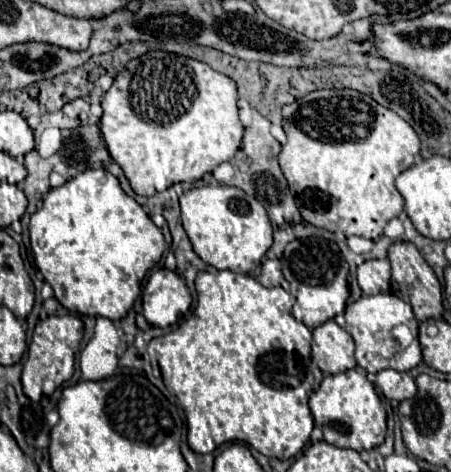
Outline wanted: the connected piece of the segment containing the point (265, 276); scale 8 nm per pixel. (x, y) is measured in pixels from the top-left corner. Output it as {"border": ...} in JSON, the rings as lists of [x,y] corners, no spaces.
{"border":[[[268,258],[268,260],[264,260],[262,272],[260,272],[260,276],[258,276],[258,282],[260,282],[262,286],[268,286],[268,288],[280,286],[280,282],[282,282],[282,270],[280,270],[280,260],[278,260],[278,258]]]}

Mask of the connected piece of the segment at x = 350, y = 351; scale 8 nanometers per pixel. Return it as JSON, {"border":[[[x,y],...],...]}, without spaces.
{"border":[[[334,320],[314,328],[312,332],[312,360],[324,374],[340,374],[356,368],[354,340]]]}

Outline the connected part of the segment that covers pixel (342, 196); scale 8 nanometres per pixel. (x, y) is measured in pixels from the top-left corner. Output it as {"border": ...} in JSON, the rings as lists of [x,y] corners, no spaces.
{"border":[[[346,88],[310,92],[284,106],[282,116],[288,142],[282,146],[278,160],[302,218],[328,232],[342,232],[344,236],[356,234],[368,240],[380,238],[384,234],[384,226],[404,210],[404,198],[396,190],[394,180],[416,162],[420,152],[420,138],[412,126],[370,96]]]}

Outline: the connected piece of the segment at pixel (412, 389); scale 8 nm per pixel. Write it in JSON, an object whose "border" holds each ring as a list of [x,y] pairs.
{"border":[[[382,370],[376,374],[376,386],[388,400],[410,400],[416,396],[416,384],[406,372]]]}

